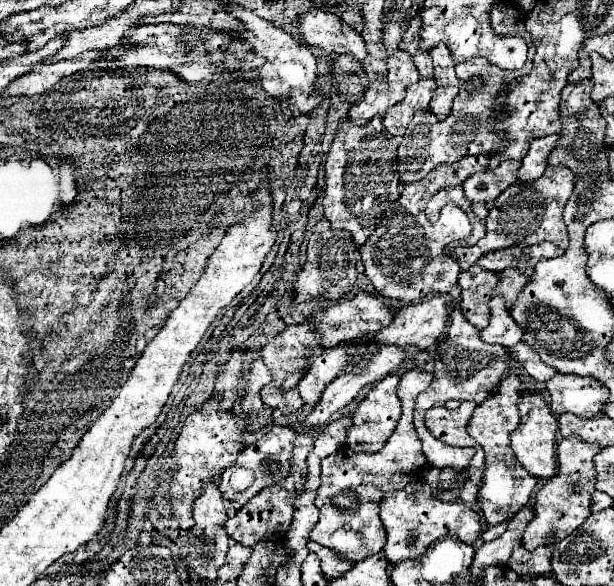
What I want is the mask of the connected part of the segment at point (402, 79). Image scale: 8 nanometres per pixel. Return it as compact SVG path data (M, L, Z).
M397 49L387 59L387 77L385 81L371 81L365 87L363 101L355 103L349 109L349 119L355 123L367 123L375 115L385 115L387 109L395 103L399 103L405 97L405 91L409 85L419 81L419 71L415 69L415 63L411 61L411 55Z

